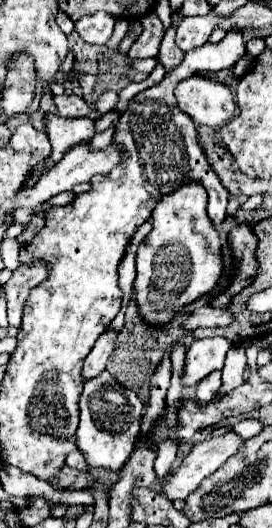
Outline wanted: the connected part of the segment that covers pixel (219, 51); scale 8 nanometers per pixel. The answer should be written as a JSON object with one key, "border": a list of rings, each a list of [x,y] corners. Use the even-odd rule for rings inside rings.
{"border":[[[232,28],[226,32],[226,36],[218,44],[206,42],[204,46],[200,46],[196,50],[186,52],[182,64],[178,64],[178,68],[176,68],[176,84],[190,78],[192,74],[196,74],[198,68],[204,72],[218,72],[224,68],[232,68],[236,64],[236,60],[244,54],[246,54],[246,50],[244,50],[242,32]]]}

